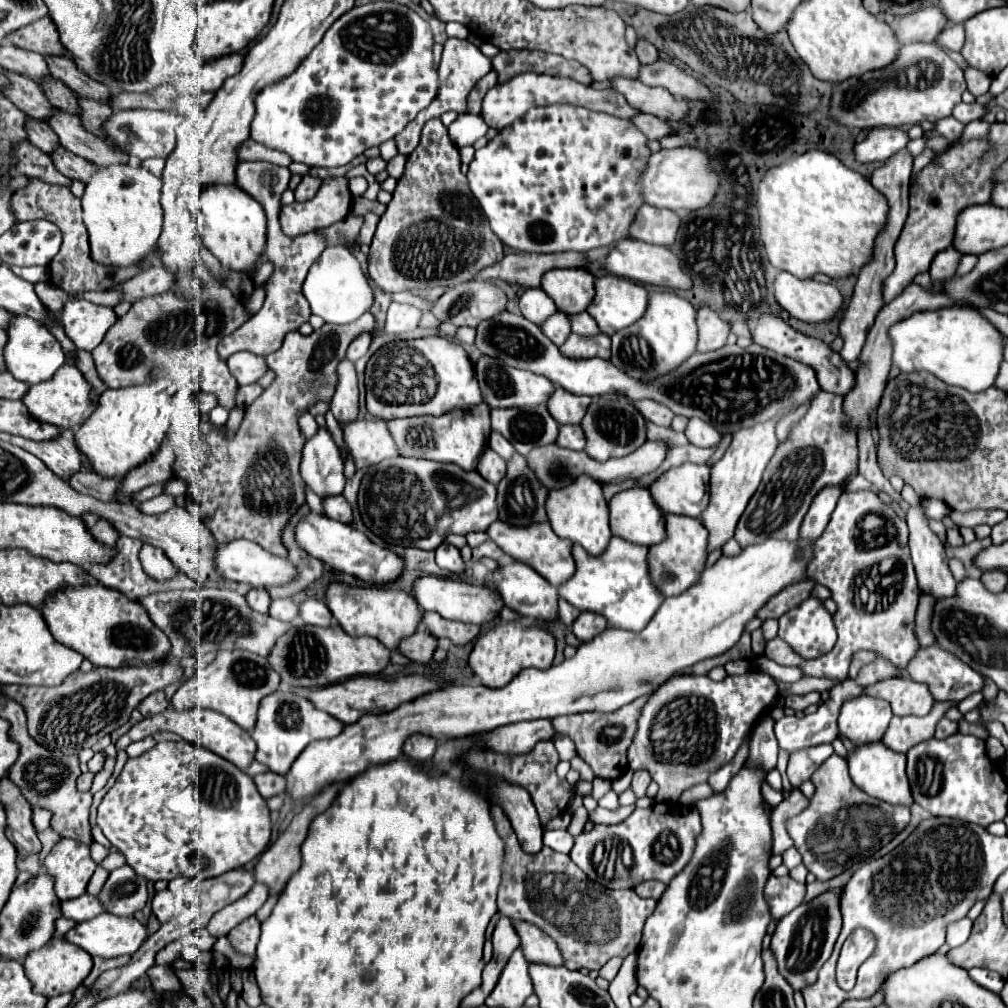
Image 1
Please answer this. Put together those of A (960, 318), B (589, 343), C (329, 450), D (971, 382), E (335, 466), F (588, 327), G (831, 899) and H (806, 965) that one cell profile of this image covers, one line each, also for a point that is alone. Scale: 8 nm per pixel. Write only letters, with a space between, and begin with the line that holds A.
A D
B
C E
F
G H

